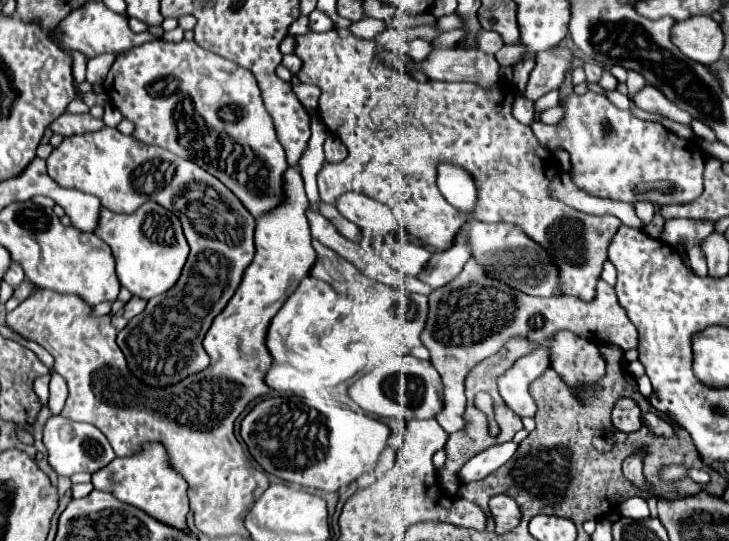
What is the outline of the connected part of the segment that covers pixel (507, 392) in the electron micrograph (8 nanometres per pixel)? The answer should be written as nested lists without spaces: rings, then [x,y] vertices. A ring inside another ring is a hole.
[[[536,349],[532,355],[518,359],[497,379],[498,390],[506,405],[521,418],[535,417],[537,406],[530,395],[530,383],[548,369],[546,351]]]

